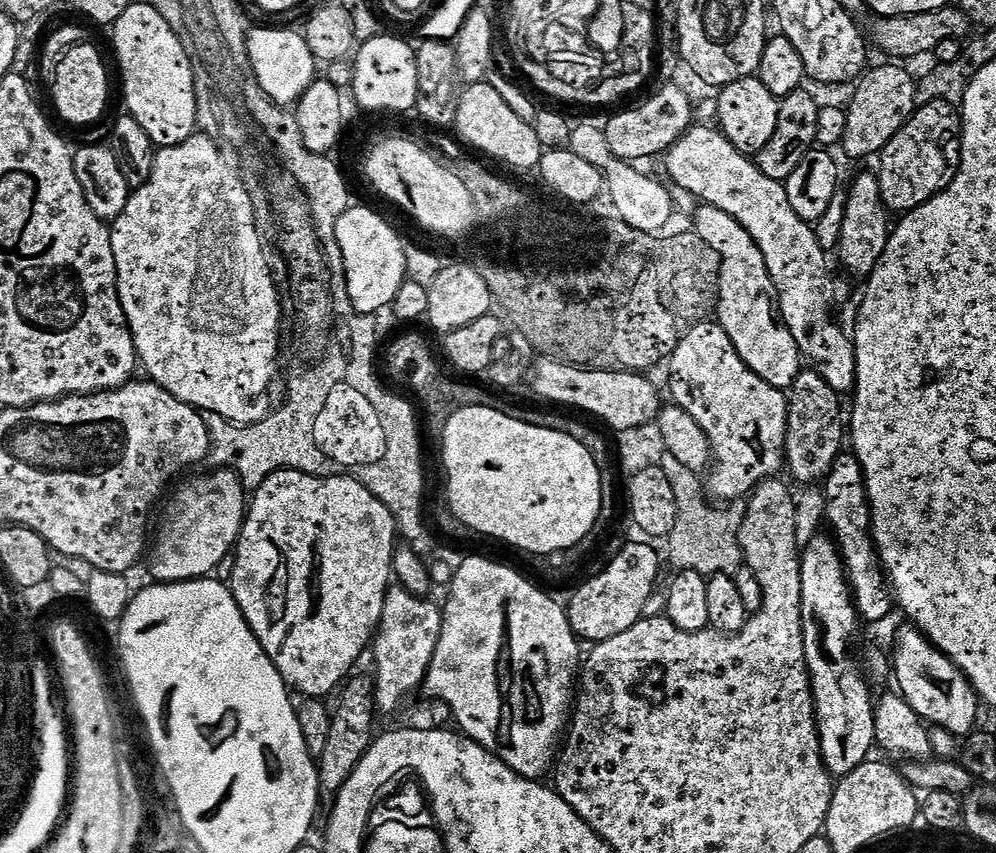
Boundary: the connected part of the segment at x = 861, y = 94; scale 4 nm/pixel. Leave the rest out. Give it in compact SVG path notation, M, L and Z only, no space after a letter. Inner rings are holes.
M884 62L882 66L871 68L857 81L847 103L846 135L841 144L842 151L852 160L862 160L870 156L875 157L884 150L891 138L898 130L904 128L905 122L915 112L918 106L918 84L907 67L894 62Z

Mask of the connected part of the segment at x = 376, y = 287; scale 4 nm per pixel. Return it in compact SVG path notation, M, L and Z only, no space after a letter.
M350 206L338 218L338 246L342 246L342 258L346 266L346 286L350 290L350 302L354 302L354 310L364 316L375 317L376 312L383 308L391 309L399 288L403 286L408 275L406 254L404 253L405 241L400 241L400 236L375 212L372 208L356 208Z

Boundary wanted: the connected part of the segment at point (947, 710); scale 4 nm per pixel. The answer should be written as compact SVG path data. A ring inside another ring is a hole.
M904 622L904 625L896 632L896 656L894 652L894 680L897 680L898 691L904 696L910 706L925 723L933 727L940 726L942 729L963 738L975 731L978 720L978 706L980 707L979 696L973 689L972 684L964 676L964 671L952 661L944 652L939 652L933 646L931 640L911 622Z

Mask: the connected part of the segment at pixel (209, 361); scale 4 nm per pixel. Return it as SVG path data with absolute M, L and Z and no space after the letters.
M197 134L178 146L159 149L154 158L154 170L150 170L150 182L133 191L126 202L126 210L122 210L117 220L111 221L110 231L120 305L128 319L128 329L132 331L139 367L152 375L149 376L151 383L159 384L191 408L201 413L213 412L232 424L243 426L265 420L274 408L268 391L276 380L276 359L280 356L280 292L276 289L276 280L272 277L260 232L256 229L256 208L252 205L252 196L240 181L239 174L228 165L219 147L221 145L211 135Z

